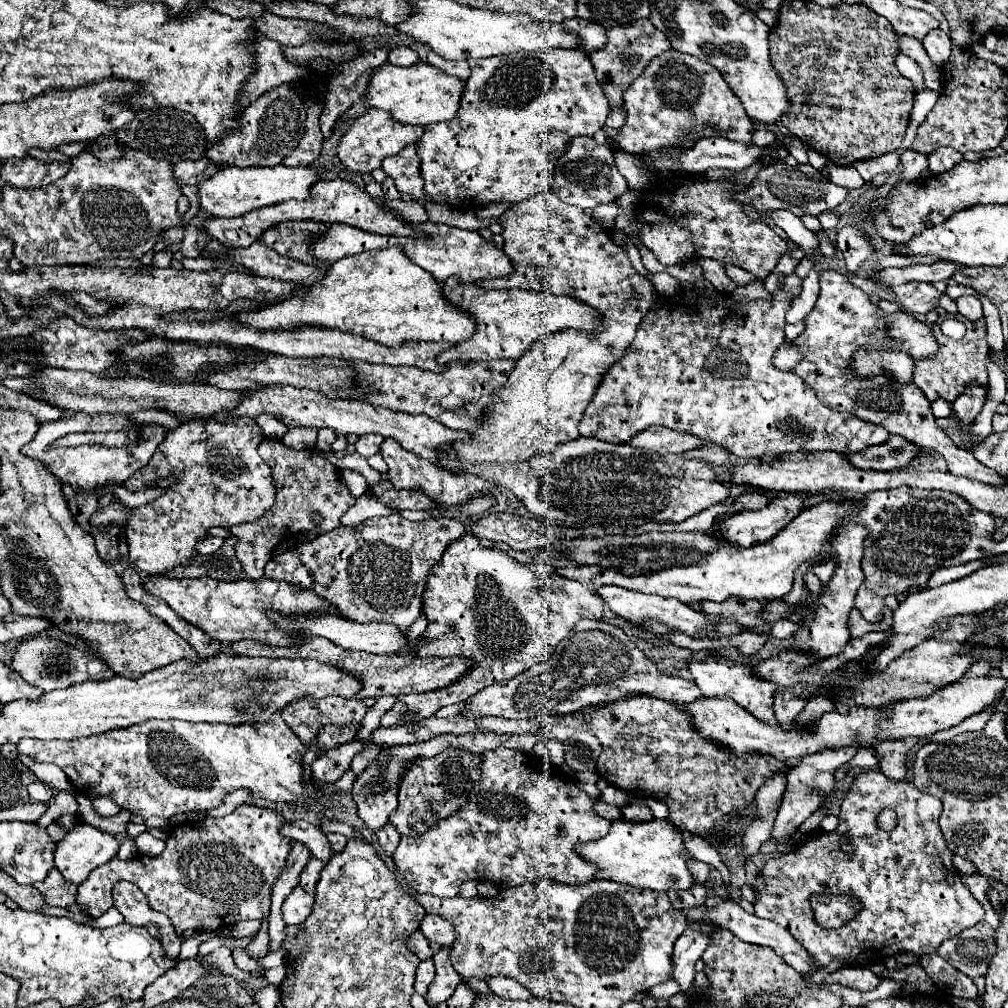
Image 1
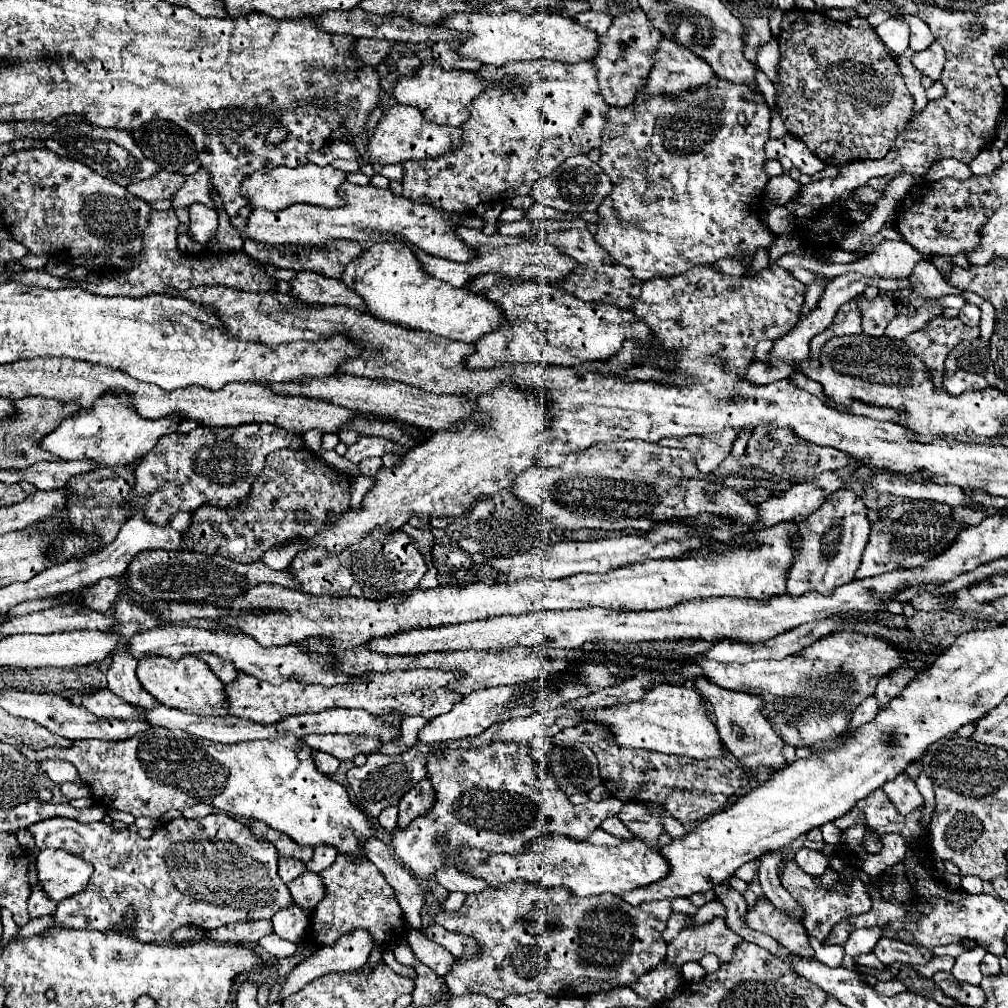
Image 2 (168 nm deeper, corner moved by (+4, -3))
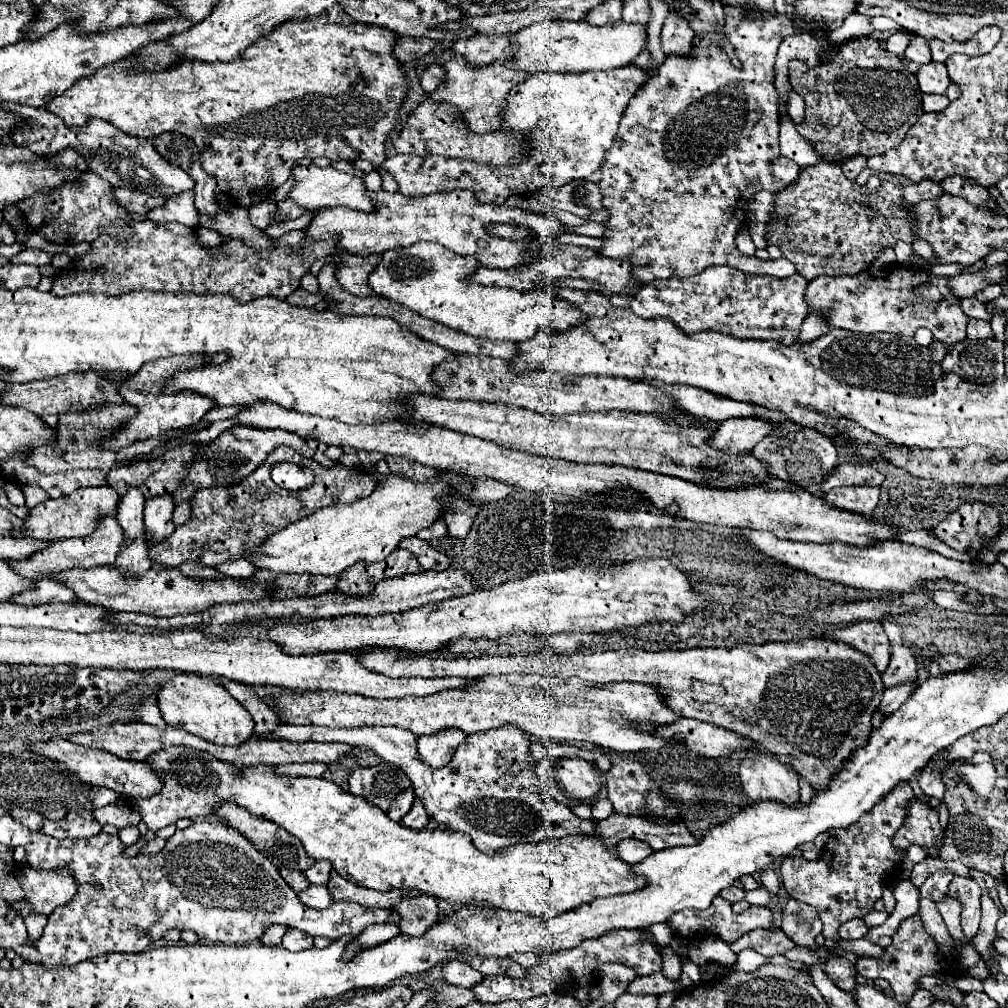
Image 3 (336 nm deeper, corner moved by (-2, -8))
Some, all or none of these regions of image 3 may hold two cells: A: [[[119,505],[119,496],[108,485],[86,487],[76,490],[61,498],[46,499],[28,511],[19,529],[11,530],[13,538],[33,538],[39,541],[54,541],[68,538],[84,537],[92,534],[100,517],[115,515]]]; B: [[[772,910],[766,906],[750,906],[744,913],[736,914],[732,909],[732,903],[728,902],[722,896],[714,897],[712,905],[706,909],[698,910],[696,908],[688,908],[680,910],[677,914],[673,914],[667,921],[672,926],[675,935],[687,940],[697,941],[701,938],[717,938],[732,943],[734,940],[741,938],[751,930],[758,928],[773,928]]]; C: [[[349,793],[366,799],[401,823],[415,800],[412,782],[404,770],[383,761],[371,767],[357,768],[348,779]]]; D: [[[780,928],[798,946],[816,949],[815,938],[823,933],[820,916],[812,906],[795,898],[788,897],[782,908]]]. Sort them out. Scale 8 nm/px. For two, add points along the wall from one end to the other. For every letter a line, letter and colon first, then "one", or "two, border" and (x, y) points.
A: one
B: one
C: two, border (412, 789), (409, 788), (403, 791), (389, 805), (386, 810), (387, 812)
D: one

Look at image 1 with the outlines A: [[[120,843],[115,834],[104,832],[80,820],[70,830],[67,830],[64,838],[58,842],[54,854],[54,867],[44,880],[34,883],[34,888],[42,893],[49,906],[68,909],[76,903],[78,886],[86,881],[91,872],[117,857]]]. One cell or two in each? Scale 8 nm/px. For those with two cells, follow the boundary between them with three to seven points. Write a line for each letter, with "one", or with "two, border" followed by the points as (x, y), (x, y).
A: two, border (54, 867), (67, 880), (79, 884)

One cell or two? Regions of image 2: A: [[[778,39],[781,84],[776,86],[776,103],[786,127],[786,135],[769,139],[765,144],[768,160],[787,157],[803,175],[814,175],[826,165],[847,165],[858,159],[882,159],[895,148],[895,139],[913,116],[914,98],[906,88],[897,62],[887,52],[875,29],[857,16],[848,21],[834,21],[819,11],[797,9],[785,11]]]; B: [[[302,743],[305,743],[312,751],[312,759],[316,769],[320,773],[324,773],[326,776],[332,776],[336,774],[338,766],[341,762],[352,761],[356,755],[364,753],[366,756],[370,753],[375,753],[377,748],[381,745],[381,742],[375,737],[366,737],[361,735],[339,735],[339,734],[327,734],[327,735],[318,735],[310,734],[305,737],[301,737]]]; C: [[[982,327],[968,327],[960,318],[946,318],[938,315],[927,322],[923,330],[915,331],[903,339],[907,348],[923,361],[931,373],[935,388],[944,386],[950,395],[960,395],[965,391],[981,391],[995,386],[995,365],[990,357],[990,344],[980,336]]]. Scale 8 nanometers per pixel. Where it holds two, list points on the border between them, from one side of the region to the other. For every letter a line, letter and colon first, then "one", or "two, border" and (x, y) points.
A: two, border (787, 132), (800, 139), (825, 165)
B: two, border (313, 750), (322, 750), (332, 754), (341, 761)
C: two, border (978, 337), (962, 340), (945, 357), (941, 380), (943, 385)

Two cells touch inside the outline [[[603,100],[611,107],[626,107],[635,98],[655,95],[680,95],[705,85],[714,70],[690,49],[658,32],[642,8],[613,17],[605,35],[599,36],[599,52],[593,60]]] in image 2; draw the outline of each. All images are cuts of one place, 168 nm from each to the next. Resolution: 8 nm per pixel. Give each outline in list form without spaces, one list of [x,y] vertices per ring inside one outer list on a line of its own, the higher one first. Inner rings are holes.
[[[642,8],[633,12],[621,13],[613,17],[612,23],[605,35],[599,36],[599,52],[593,60],[597,70],[597,81],[603,100],[611,107],[626,107],[635,98],[639,90],[647,83],[650,70],[654,65],[654,55],[662,40],[658,32]]]
[[[662,37],[658,44],[658,49],[654,55],[654,65],[650,70],[650,76],[647,77],[647,83],[639,90],[637,96],[655,96],[655,95],[680,95],[689,89],[705,85],[711,77],[715,77],[714,70],[690,49],[680,44],[675,44],[673,40],[667,40]]]

